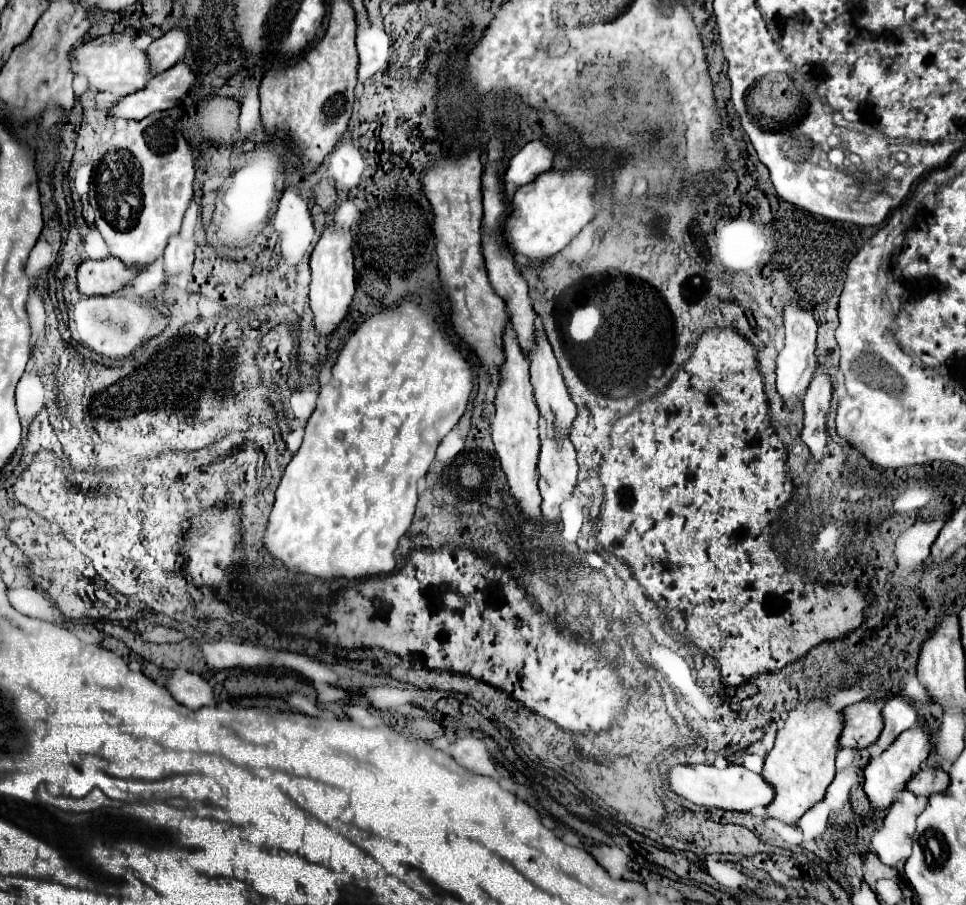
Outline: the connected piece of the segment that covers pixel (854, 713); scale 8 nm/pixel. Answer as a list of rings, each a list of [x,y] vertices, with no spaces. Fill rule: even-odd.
[[[862,700],[844,708],[844,728],[838,738],[840,748],[868,748],[882,732],[880,708],[874,700]]]

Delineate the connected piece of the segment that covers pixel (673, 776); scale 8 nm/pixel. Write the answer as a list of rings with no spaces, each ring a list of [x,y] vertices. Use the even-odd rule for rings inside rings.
[[[692,764],[692,766],[672,766],[668,772],[668,786],[674,794],[706,808],[720,808],[732,812],[748,812],[756,806],[768,806],[774,798],[774,788],[764,782],[760,774],[746,770],[744,766],[730,764],[726,768]]]

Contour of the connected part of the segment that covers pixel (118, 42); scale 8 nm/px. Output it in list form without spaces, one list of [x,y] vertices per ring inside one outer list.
[[[108,34],[80,44],[70,54],[70,64],[72,64],[72,72],[86,76],[92,88],[118,96],[126,96],[136,90],[142,90],[152,76],[146,52],[134,48],[134,38],[128,34]]]

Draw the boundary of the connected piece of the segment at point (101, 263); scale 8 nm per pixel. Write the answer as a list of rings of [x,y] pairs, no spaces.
[[[106,258],[106,260],[86,260],[78,266],[78,292],[86,296],[98,296],[98,294],[112,294],[126,284],[132,282],[132,278],[140,270],[128,268],[118,258]]]

